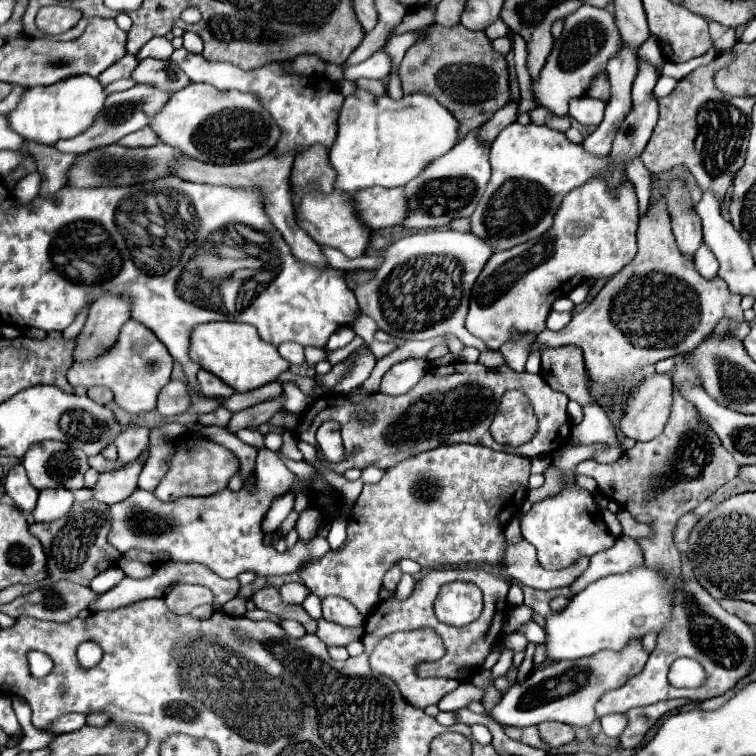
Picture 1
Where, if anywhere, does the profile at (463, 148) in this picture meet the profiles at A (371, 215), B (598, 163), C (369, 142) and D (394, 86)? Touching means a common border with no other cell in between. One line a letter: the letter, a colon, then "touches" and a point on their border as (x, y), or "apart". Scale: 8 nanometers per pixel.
A: touches (407, 204)
B: touches (487, 183)
C: touches (433, 162)
D: apart

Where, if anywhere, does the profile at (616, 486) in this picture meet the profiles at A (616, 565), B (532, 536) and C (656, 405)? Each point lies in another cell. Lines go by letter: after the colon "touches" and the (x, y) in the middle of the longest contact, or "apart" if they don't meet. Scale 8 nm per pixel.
A: touches (641, 550)
B: touches (579, 463)
C: touches (666, 422)

